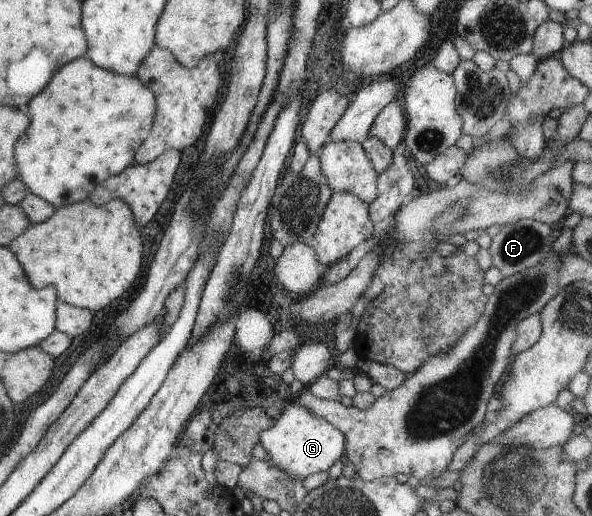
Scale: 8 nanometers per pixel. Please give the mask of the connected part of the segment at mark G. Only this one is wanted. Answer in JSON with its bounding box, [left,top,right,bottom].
[259,402,344,478]

